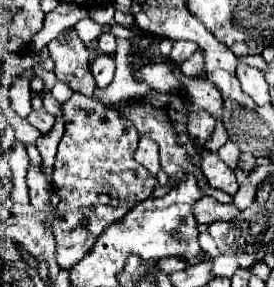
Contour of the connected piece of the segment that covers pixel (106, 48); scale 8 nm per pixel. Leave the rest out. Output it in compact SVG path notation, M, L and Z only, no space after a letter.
M102 33L98 37L98 47L100 47L102 53L114 57L114 53L116 53L116 37L112 33Z

